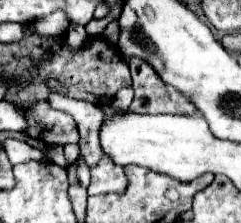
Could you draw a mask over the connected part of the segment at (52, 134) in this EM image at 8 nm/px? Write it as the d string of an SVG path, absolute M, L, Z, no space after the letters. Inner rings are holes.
M36 101L32 107L24 109L26 123L30 129L24 131L30 139L42 139L50 145L78 143L78 129L70 115L54 111L46 101Z

